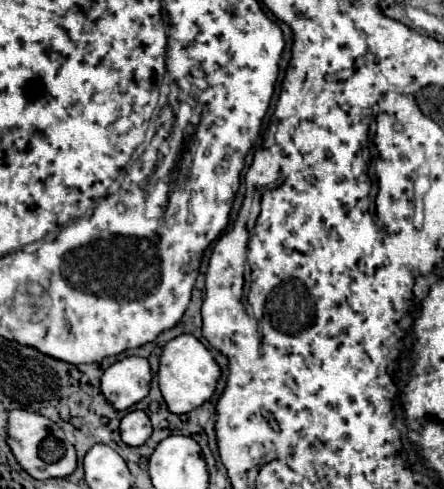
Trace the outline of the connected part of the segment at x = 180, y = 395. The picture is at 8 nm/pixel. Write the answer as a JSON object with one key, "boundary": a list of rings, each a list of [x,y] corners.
{"boundary":[[[181,334],[173,340],[169,340],[161,352],[159,360],[159,390],[163,394],[163,400],[173,414],[185,414],[193,408],[201,406],[205,400],[209,400],[215,392],[215,384],[221,376],[221,370],[217,362],[213,360],[211,352],[191,334]]]}

